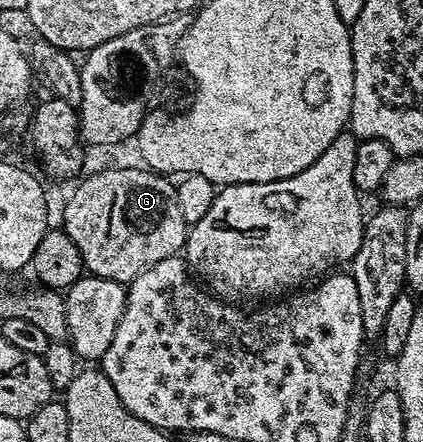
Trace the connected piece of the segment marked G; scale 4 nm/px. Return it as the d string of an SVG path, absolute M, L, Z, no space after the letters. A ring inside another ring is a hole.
M145 167L137 168L102 169L91 177L83 176L62 209L61 228L80 250L87 274L129 283L152 263L185 250L188 224L180 213L175 182Z

